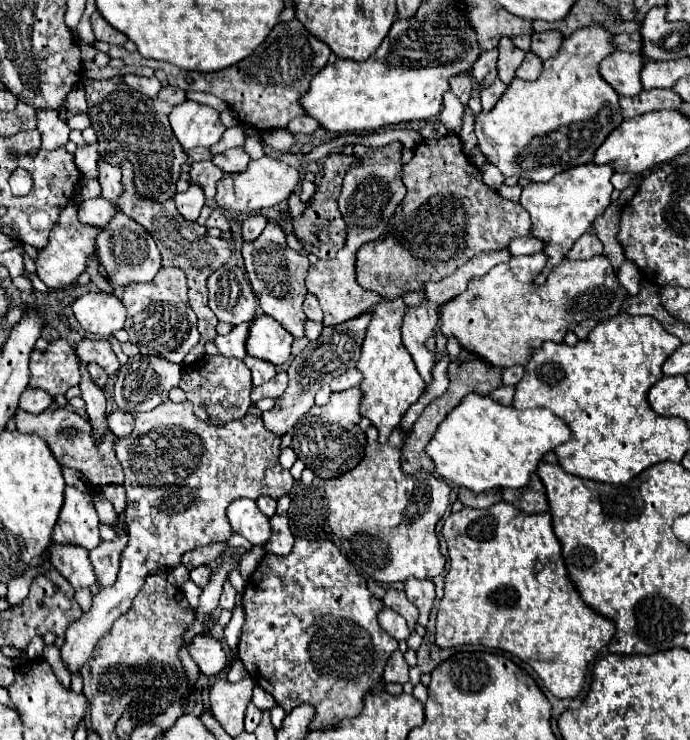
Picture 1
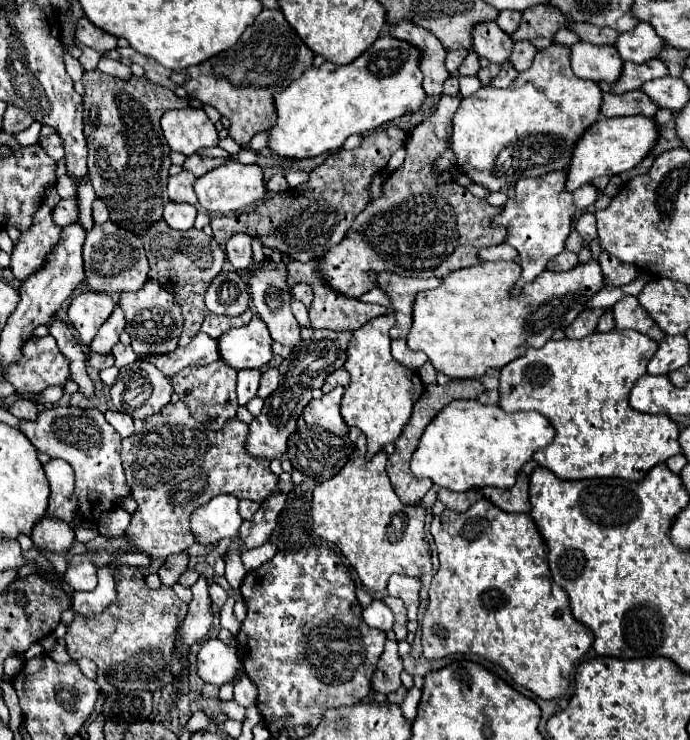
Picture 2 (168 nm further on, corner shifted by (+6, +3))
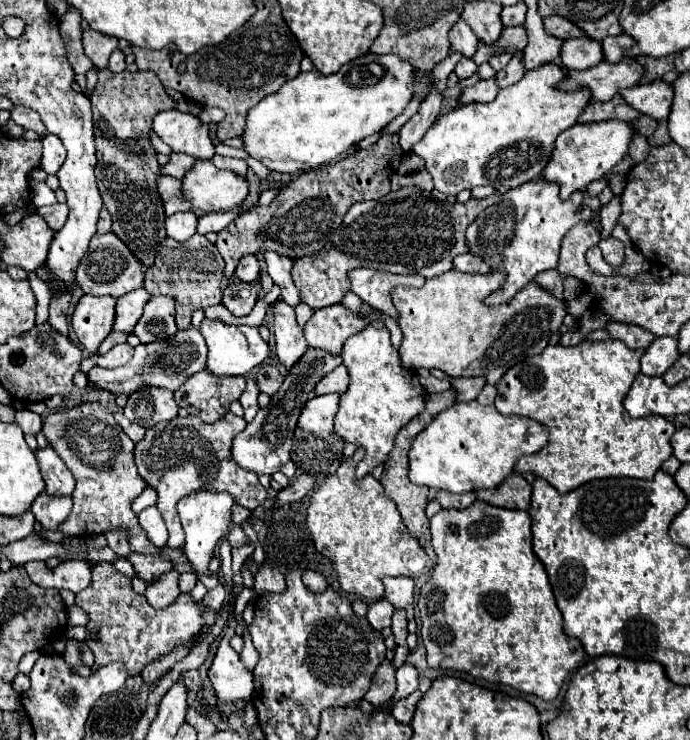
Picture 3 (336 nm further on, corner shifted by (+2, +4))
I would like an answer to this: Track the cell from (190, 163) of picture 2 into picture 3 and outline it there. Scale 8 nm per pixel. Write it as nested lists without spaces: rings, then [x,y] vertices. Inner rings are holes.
[[[171,154],[169,156],[169,164],[161,168],[163,174],[175,176],[175,178],[183,178],[185,172],[189,172],[189,168],[195,166],[195,158],[191,156],[183,156],[183,154]]]

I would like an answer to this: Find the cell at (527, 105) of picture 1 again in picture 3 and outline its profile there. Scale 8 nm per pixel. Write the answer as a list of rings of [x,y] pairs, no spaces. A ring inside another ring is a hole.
[[[553,62],[541,64],[535,70],[527,70],[523,80],[519,80],[517,84],[501,88],[493,102],[463,104],[439,116],[439,120],[435,120],[423,140],[411,148],[417,156],[425,160],[425,168],[433,176],[435,188],[451,196],[459,194],[461,190],[473,190],[475,186],[517,188],[523,182],[541,178],[543,166],[547,166],[547,160],[551,160],[555,138],[563,130],[577,124],[579,114],[591,102],[591,92],[587,92],[587,88],[579,88],[579,92],[563,92],[561,88],[555,88],[555,84],[563,80],[563,70],[563,66]]]

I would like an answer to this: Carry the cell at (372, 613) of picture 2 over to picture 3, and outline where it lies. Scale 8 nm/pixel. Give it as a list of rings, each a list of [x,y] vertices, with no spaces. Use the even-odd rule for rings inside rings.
[[[377,600],[369,604],[369,612],[367,612],[367,620],[375,630],[383,630],[387,626],[391,626],[391,616],[393,616],[393,604],[387,604],[387,600]]]

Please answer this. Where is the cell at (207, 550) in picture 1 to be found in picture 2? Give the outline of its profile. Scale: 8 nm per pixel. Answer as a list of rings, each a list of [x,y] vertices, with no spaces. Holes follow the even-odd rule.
[[[179,553],[179,555],[171,555],[165,559],[165,563],[161,565],[159,569],[159,579],[163,585],[167,587],[173,587],[179,579],[179,575],[187,569],[187,561],[189,561],[189,555],[187,553]]]

